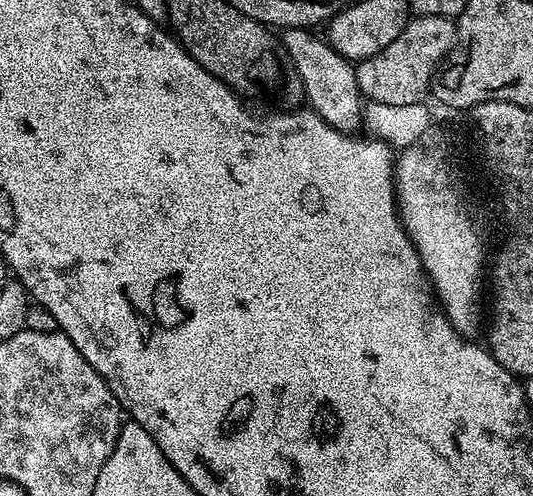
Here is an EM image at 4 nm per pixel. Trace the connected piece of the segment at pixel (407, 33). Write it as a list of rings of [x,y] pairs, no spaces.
[[[410,16],[403,31],[399,31],[399,39],[387,43],[379,55],[356,62],[362,98],[379,103],[395,103],[395,107],[422,104],[430,96],[433,78],[448,57],[449,48],[456,37],[457,27],[452,17]]]

